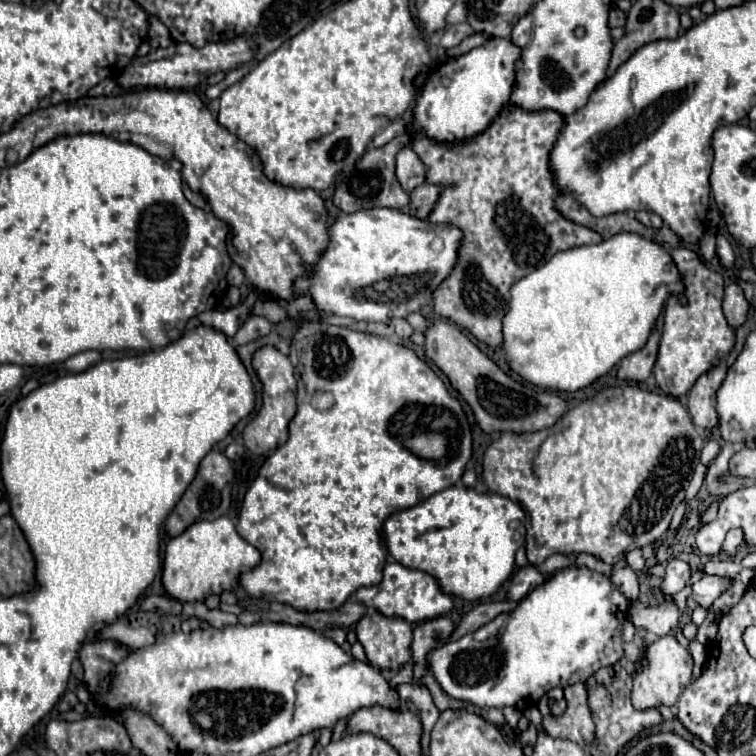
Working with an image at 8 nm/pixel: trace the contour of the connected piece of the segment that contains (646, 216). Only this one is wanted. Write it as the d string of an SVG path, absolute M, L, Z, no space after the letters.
M638 210L638 212L634 212L634 216L636 216L642 224L646 224L646 226L654 226L654 228L662 226L662 218L658 218L658 214L654 214L654 212Z

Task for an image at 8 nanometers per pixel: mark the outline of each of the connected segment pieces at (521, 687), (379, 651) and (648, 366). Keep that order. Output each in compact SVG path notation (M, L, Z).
M564 568L554 572L542 586L534 588L526 598L522 598L516 610L496 616L496 620L482 626L474 634L466 634L460 640L446 642L432 650L428 666L440 688L456 700L476 704L478 708L512 706L524 710L534 706L548 690L586 682L598 668L612 666L624 656L620 624L626 618L628 604L630 602L612 586L608 576L588 568Z
M370 612L366 614L358 626L356 626L356 636L360 640L360 644L364 646L366 658L372 666L380 668L382 672L390 672L396 674L398 670L404 668L404 664L410 662L412 658L412 650L410 650L410 642L412 642L412 626L402 620L402 618L386 618L384 614L378 612Z
M654 330L644 348L640 348L638 352L632 352L620 360L616 376L620 380L646 382L648 376L652 374L652 368L654 368L656 356L658 356L658 342L660 342L660 334L658 334L658 330Z

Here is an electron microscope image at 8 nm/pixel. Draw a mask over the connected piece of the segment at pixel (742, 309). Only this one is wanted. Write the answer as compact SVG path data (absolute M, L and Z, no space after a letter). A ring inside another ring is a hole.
M738 284L726 286L722 306L724 306L724 316L732 330L738 330L748 320L748 300L744 298L744 292Z

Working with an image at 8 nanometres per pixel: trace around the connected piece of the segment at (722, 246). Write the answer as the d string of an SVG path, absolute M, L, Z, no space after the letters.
M722 234L716 236L716 254L718 254L718 258L720 258L720 264L722 264L726 270L728 270L728 268L734 268L734 260L736 260L734 250L732 250L730 242L728 242Z

